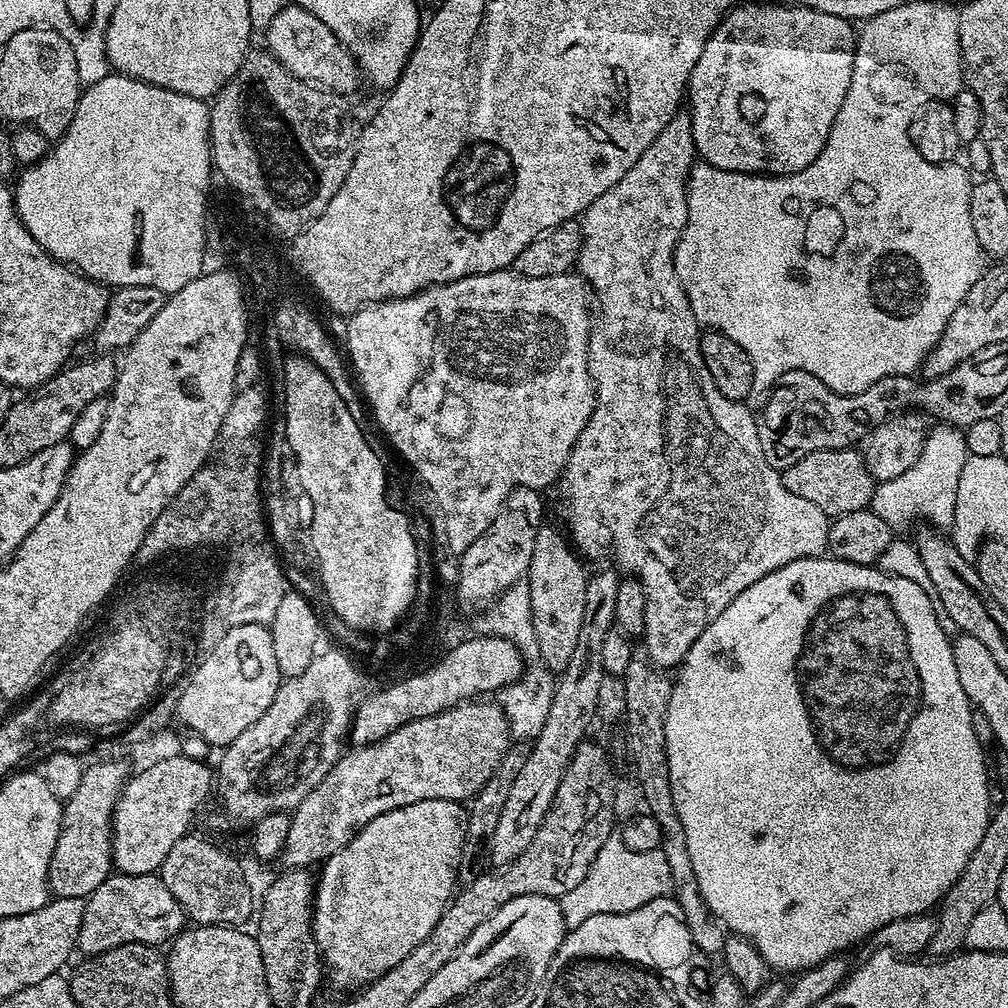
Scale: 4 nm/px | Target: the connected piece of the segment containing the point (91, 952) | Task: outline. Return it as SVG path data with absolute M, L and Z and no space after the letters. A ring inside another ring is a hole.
M109 874L102 886L98 886L98 890L94 890L84 900L84 913L76 947L81 953L84 951L85 957L90 957L123 944L164 946L179 932L183 932L185 927L184 907L174 898L174 894L170 894L170 890L166 890L159 875Z

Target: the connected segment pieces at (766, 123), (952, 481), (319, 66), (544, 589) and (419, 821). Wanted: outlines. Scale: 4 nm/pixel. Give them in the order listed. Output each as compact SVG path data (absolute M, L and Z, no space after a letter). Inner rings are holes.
M737 3L736 7L721 18L719 26L710 34L702 50L702 58L698 58L688 79L686 100L687 103L692 103L692 133L699 159L718 170L755 172L758 176L789 176L806 170L806 166L810 166L810 162L818 158L822 146L826 146L826 138L834 126L834 118L838 118L838 110L842 110L842 98L846 98L846 90L850 90L850 74L854 70L857 38L857 33L854 28L852 32L852 28L849 21L834 18L834 14L822 14L822 10L810 10L803 6L795 8L792 4Z
M952 430L949 436L929 435L924 442L920 457L904 474L875 485L870 511L878 514L894 530L907 524L923 522L936 530L951 529L954 518L954 501L958 498L958 477L962 466L968 460L964 433ZM915 520L920 520L916 521Z
M288 2L280 13L274 15L274 20L266 29L266 36L267 51L300 80L315 82L319 87L327 88L329 92L337 92L343 97L347 97L348 92L362 84L360 67L350 50L346 50L346 46L342 46L338 38L334 38L326 22L318 22L318 18L310 14L310 10L300 8L295 2Z
M551 526L538 530L538 538L534 538L534 554L530 554L530 566L526 577L540 659L543 666L553 674L563 672L564 667L570 662L570 654L574 654L574 645L578 642L578 630L582 626L582 609L586 603L586 582L588 581L586 571L584 572L583 566L580 565L581 557L574 551L569 537L561 529L560 532Z
M454 800L414 802L410 806L402 806L398 810L390 810L386 814L374 818L374 822L367 824L349 844L342 846L342 850L338 850L338 854L323 861L322 867L319 869L319 871L321 870L320 876L318 872L318 879L314 884L312 933L320 951L323 967L326 969L327 975L328 972L332 975L332 980L338 987L359 990L377 980L382 974L386 974L386 970L394 970L394 966L398 966L398 962L402 962L402 958L406 958L406 954L410 954L414 950L414 946L418 946L418 942L422 942L422 938L426 938L430 934L430 930L434 930L434 926L438 926L438 922L442 918L445 908L448 907L458 884L457 872L459 859L462 858L467 820L466 808L463 803Z

